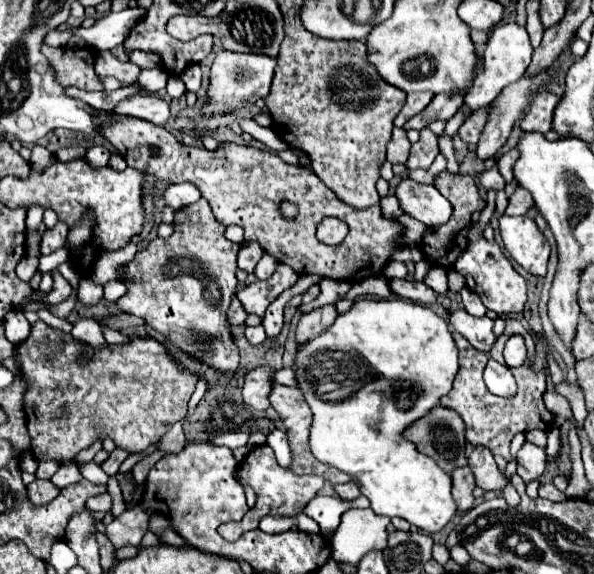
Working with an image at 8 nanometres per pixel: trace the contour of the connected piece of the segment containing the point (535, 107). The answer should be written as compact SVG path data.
M549 92L537 94L535 102L531 104L527 116L521 120L521 130L523 132L541 132L547 134L551 130L551 120L553 120L553 110L559 104L559 98Z

